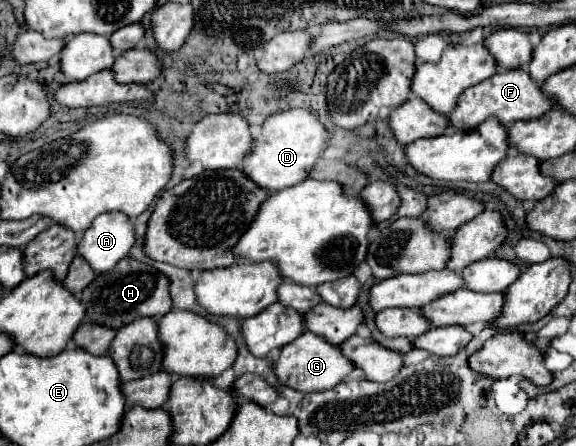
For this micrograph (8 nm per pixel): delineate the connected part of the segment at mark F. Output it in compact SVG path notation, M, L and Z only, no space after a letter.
M514 68L514 70L498 72L496 76L476 84L476 88L468 88L468 92L464 92L464 96L460 98L458 108L454 108L454 112L450 114L450 120L452 120L452 128L458 130L472 130L478 124L482 124L488 116L498 116L502 124L510 126L516 120L540 118L552 108L554 108L552 100L544 96L540 84L526 70Z

